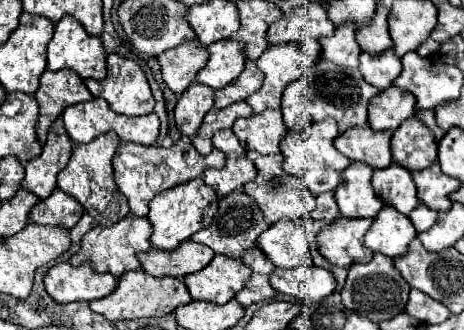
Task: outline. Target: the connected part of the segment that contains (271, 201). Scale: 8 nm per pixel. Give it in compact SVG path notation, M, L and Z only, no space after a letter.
M254 150L248 152L248 158L254 162L258 174L250 184L244 184L244 192L256 200L256 204L262 208L264 218L268 224L278 222L280 218L288 218L288 220L298 220L302 216L306 216L308 212L314 210L316 206L316 198L314 194L306 188L306 182L302 178L290 176L282 170L282 154L272 154L272 156L262 156Z

